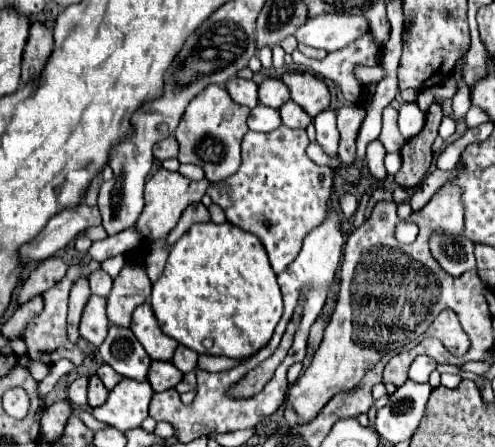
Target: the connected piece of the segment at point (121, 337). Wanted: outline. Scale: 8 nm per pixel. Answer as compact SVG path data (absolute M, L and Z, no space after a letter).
M110 327L104 345L100 345L100 355L122 377L146 381L152 359L130 329Z

